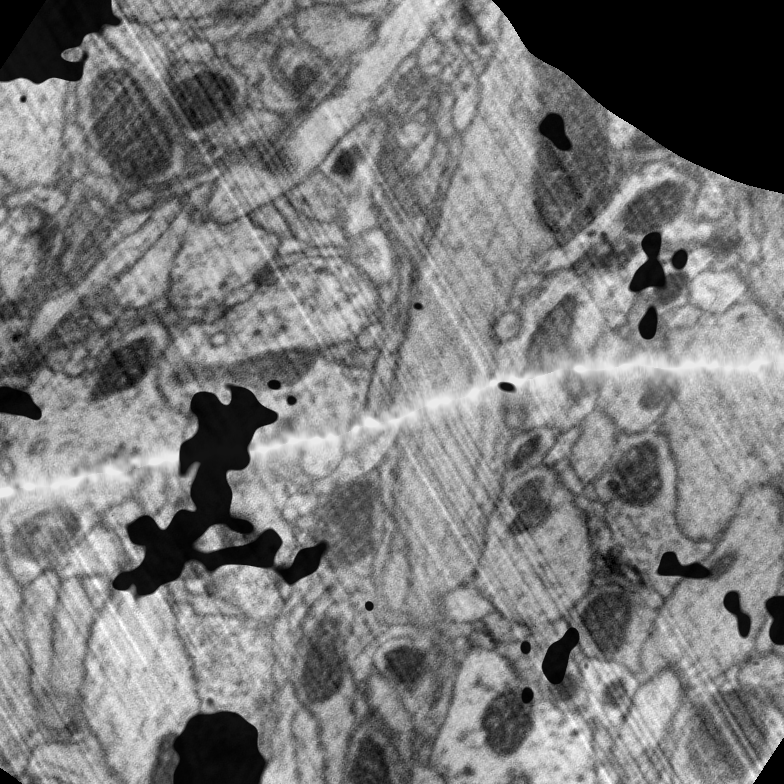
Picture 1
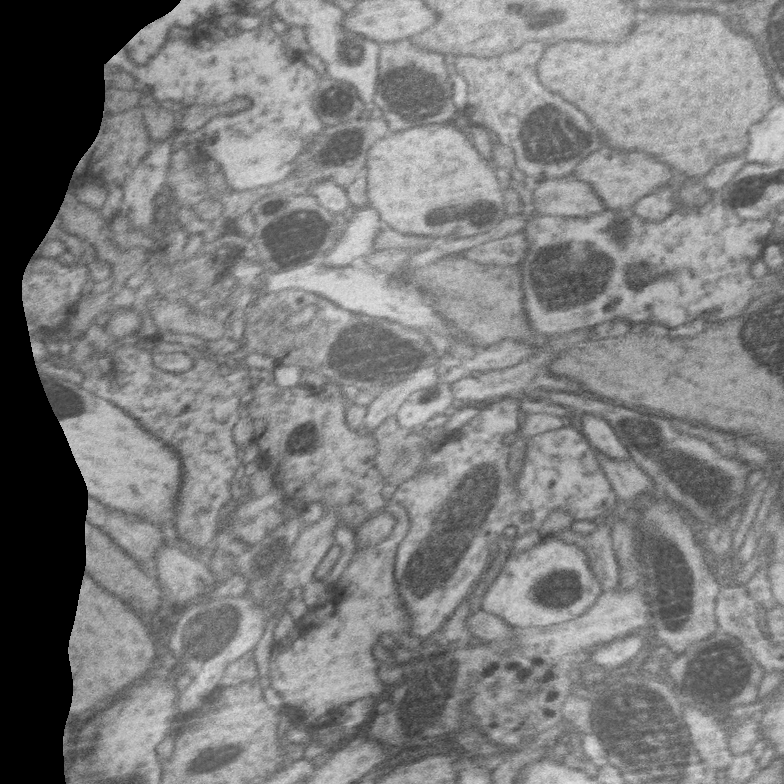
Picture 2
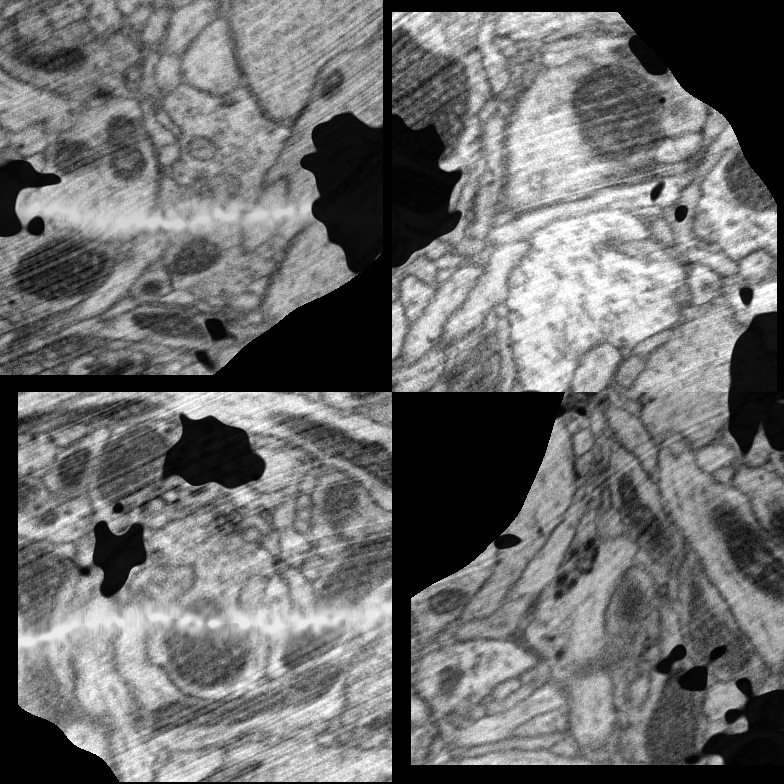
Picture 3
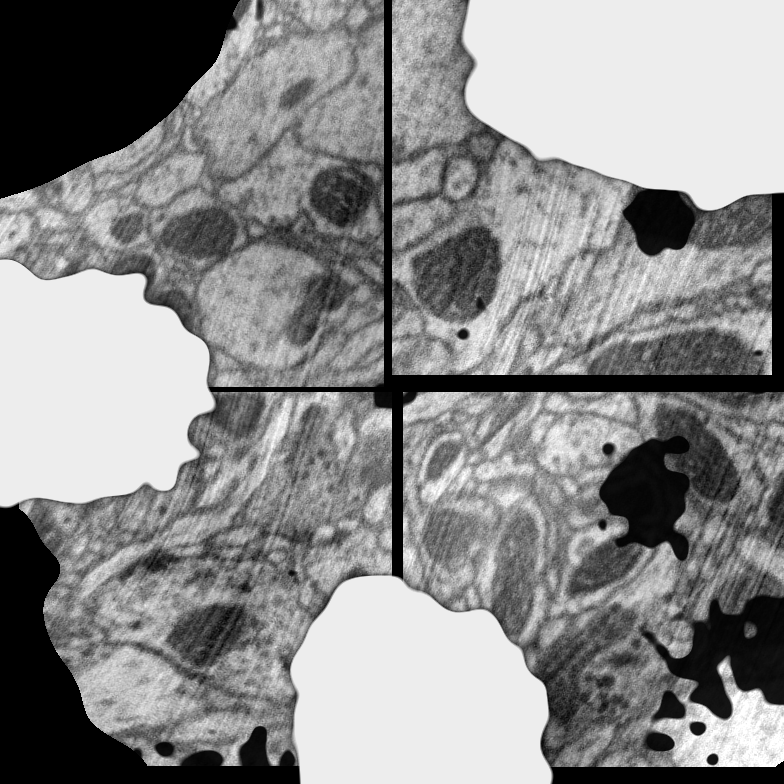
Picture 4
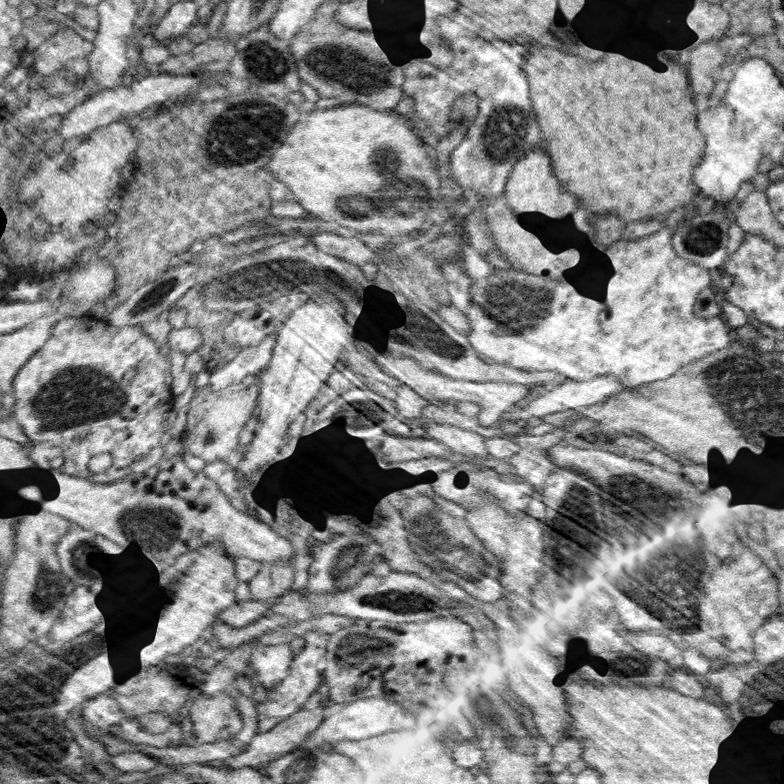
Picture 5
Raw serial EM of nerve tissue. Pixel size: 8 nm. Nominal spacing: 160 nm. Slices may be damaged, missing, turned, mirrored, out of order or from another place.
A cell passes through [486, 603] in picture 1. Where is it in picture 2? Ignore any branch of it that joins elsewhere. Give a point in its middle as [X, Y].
[360, 231]

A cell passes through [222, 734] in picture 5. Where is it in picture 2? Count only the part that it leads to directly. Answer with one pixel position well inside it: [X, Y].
[324, 666]

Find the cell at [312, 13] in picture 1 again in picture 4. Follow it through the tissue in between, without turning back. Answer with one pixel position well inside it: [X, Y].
[758, 365]

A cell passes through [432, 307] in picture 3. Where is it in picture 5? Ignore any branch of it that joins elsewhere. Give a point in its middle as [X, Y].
[570, 395]

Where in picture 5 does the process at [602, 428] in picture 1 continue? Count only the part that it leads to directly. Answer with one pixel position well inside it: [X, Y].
[526, 248]

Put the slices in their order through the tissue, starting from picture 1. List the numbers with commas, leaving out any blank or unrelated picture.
1, 2, 4, 5, 3

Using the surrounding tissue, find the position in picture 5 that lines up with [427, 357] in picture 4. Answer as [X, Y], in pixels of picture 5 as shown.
[428, 341]

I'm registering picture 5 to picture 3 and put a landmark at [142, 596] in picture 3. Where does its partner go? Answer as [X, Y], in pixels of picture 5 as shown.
[66, 442]

